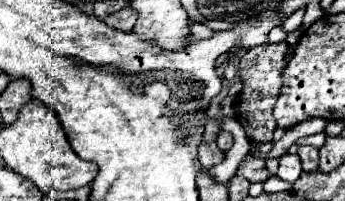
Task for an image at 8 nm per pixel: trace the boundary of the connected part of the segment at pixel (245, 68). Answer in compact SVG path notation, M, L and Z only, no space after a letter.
M285 41L272 43L272 45L258 45L252 47L240 57L238 63L238 73L242 79L242 93L240 93L240 103L238 111L242 117L244 131L252 143L266 143L272 141L272 133L276 129L276 121L272 117L274 101L277 101L282 87L282 71L286 67L284 55L288 49L288 43Z

